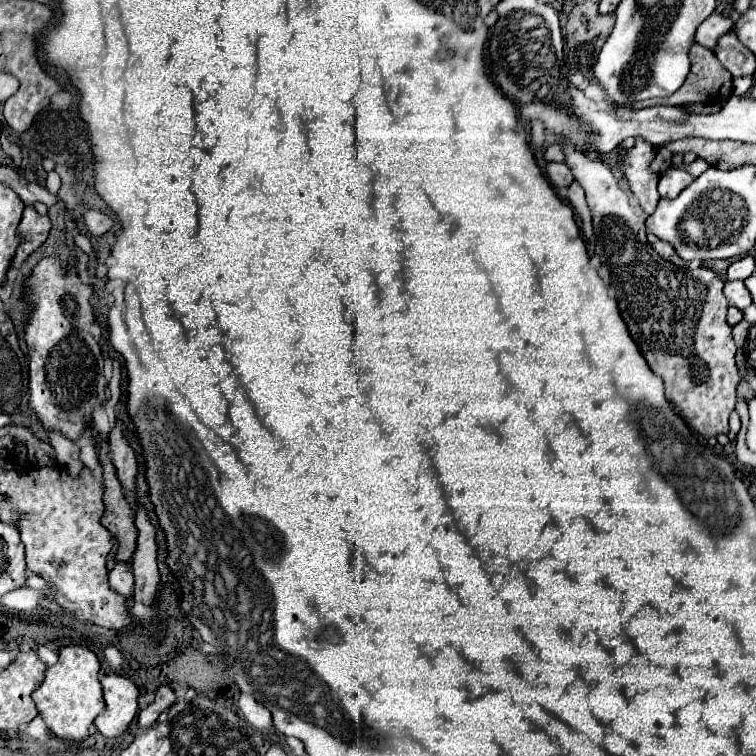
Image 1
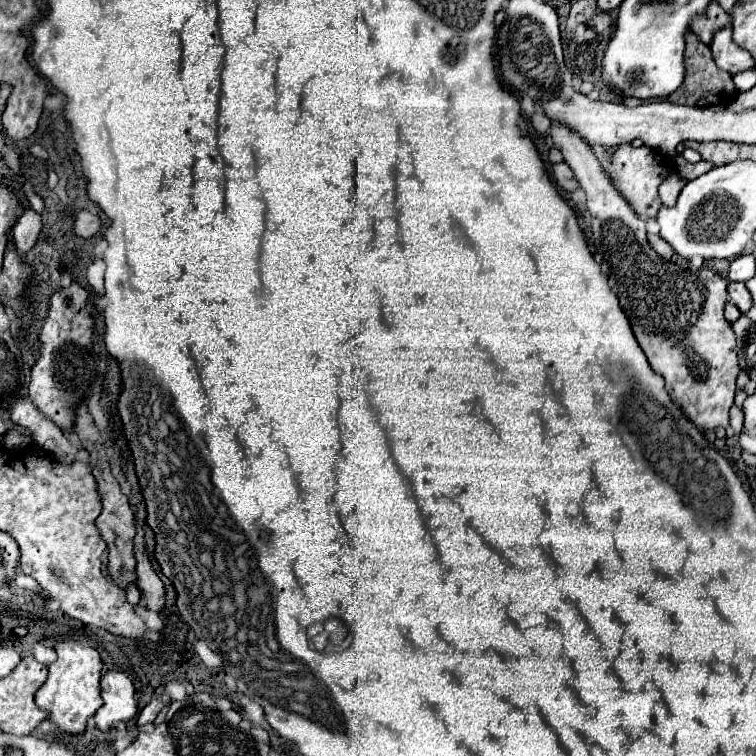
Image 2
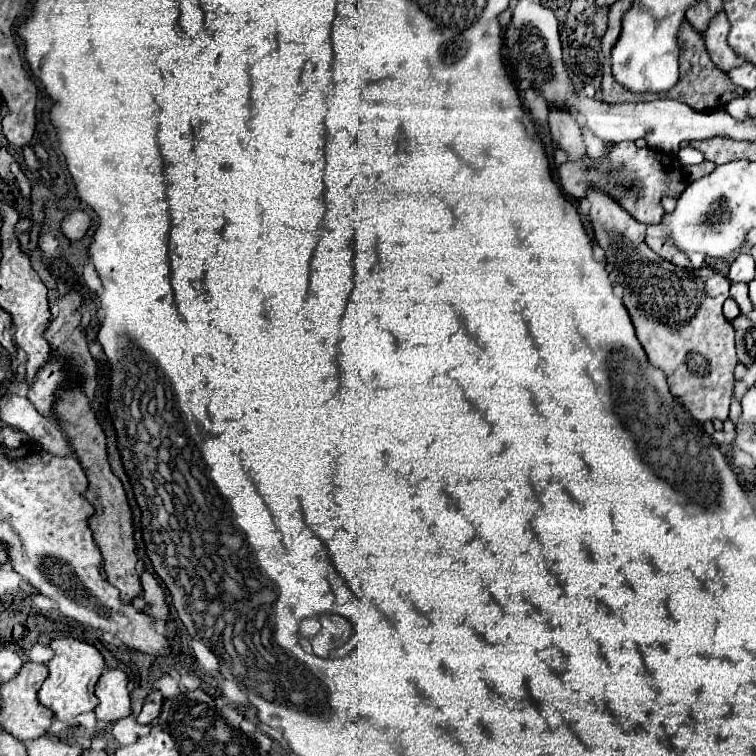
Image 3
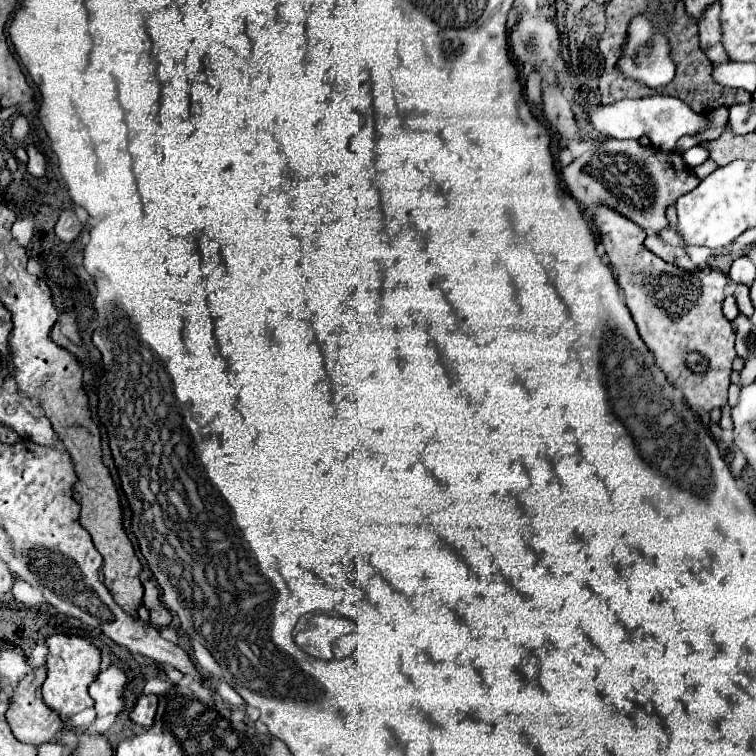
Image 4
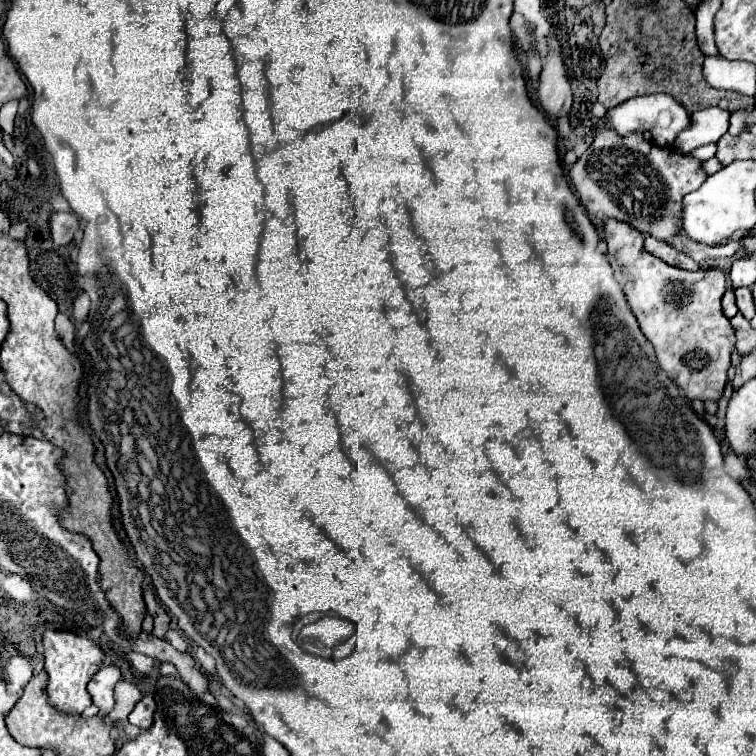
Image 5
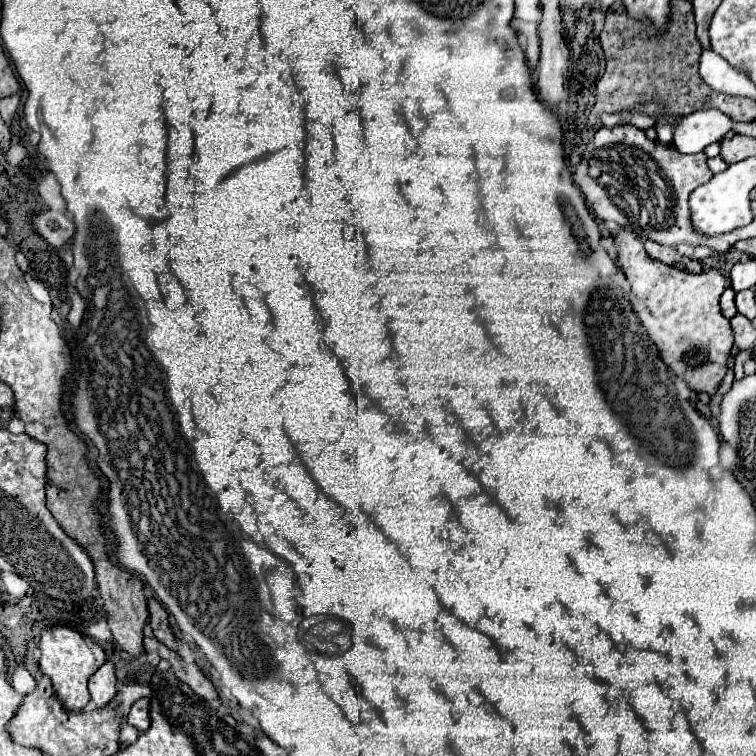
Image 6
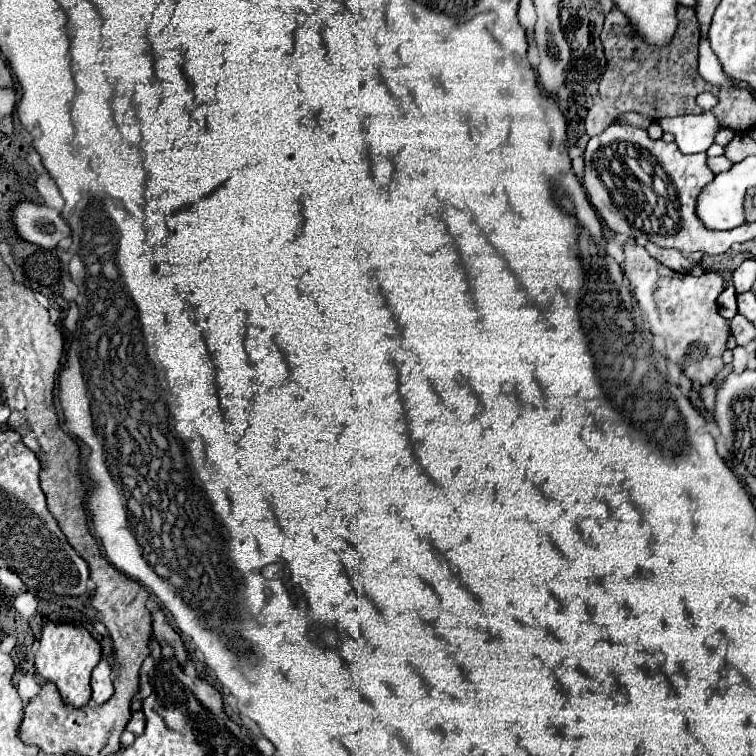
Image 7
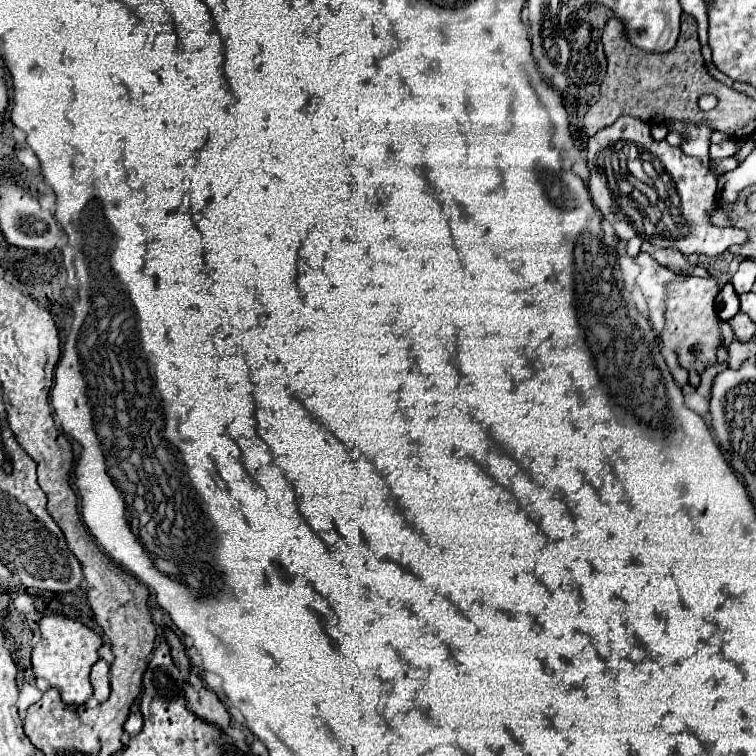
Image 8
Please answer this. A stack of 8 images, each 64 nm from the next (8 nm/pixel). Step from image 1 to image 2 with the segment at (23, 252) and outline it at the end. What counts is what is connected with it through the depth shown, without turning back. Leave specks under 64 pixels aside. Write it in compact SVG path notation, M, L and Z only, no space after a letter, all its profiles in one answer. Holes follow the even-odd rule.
M26 210L26 212L18 218L18 222L14 224L14 228L12 228L12 236L14 236L16 250L20 250L22 254L28 252L28 250L32 250L32 246L34 246L36 240L38 240L40 228L42 228L40 214L36 214L34 210Z

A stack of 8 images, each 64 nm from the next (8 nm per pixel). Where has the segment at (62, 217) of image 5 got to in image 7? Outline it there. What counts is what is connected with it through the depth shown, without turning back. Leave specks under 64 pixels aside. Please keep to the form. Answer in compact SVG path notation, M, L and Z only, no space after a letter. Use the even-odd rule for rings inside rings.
M20 200L10 208L10 220L16 236L28 244L52 250L60 240L68 238L68 224L60 220L60 212L42 204Z

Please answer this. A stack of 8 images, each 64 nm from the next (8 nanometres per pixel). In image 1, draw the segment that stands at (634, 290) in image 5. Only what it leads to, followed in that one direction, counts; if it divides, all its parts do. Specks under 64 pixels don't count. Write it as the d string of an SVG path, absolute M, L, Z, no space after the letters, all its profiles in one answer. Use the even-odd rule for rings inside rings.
M558 138L558 144L566 154L566 164L572 170L576 182L580 182L586 190L586 202L594 222L596 254L610 270L610 280L616 290L622 318L628 324L632 338L638 342L638 348L650 370L664 380L668 402L672 402L686 424L704 438L728 434L728 414L736 406L736 386L740 382L740 374L734 360L736 344L732 340L732 328L726 322L728 300L722 292L724 280L708 268L698 268L692 272L660 258L646 240L644 218L634 212L612 170L600 158L588 158L584 152L576 150L566 138Z

